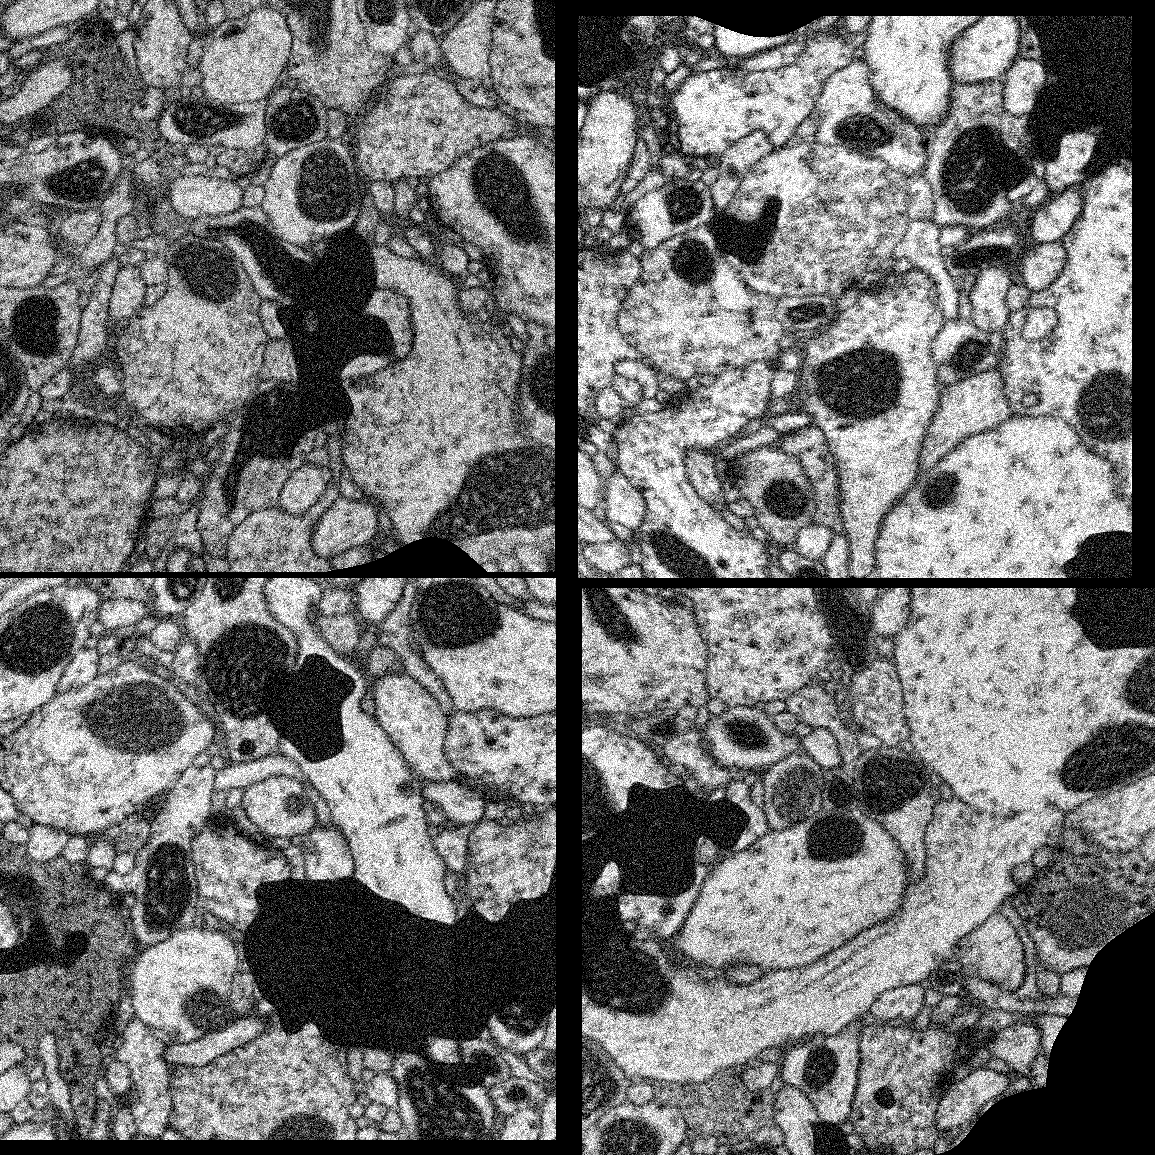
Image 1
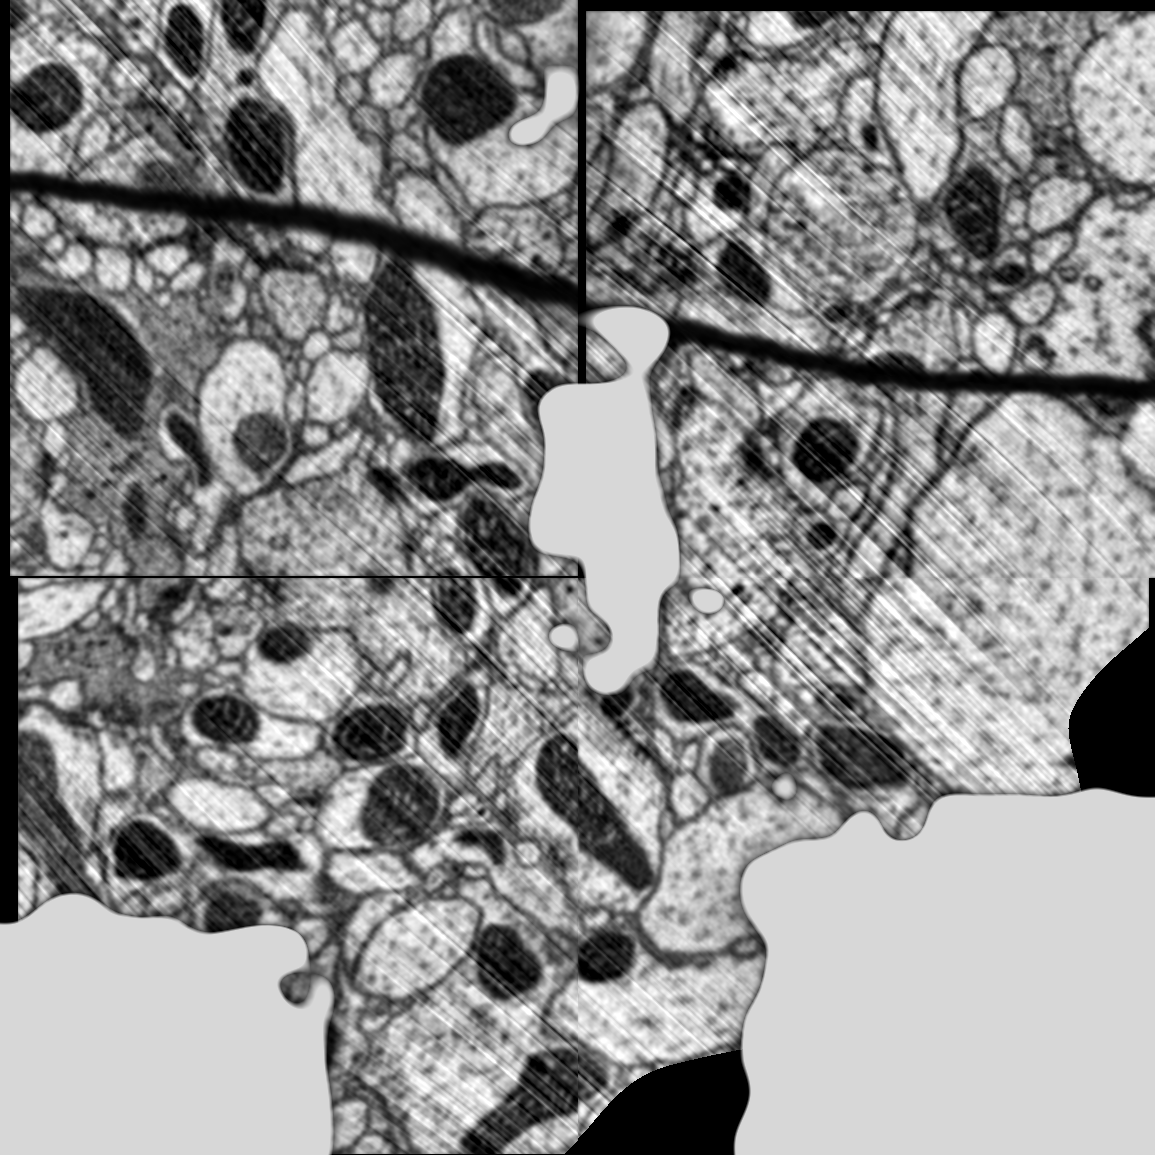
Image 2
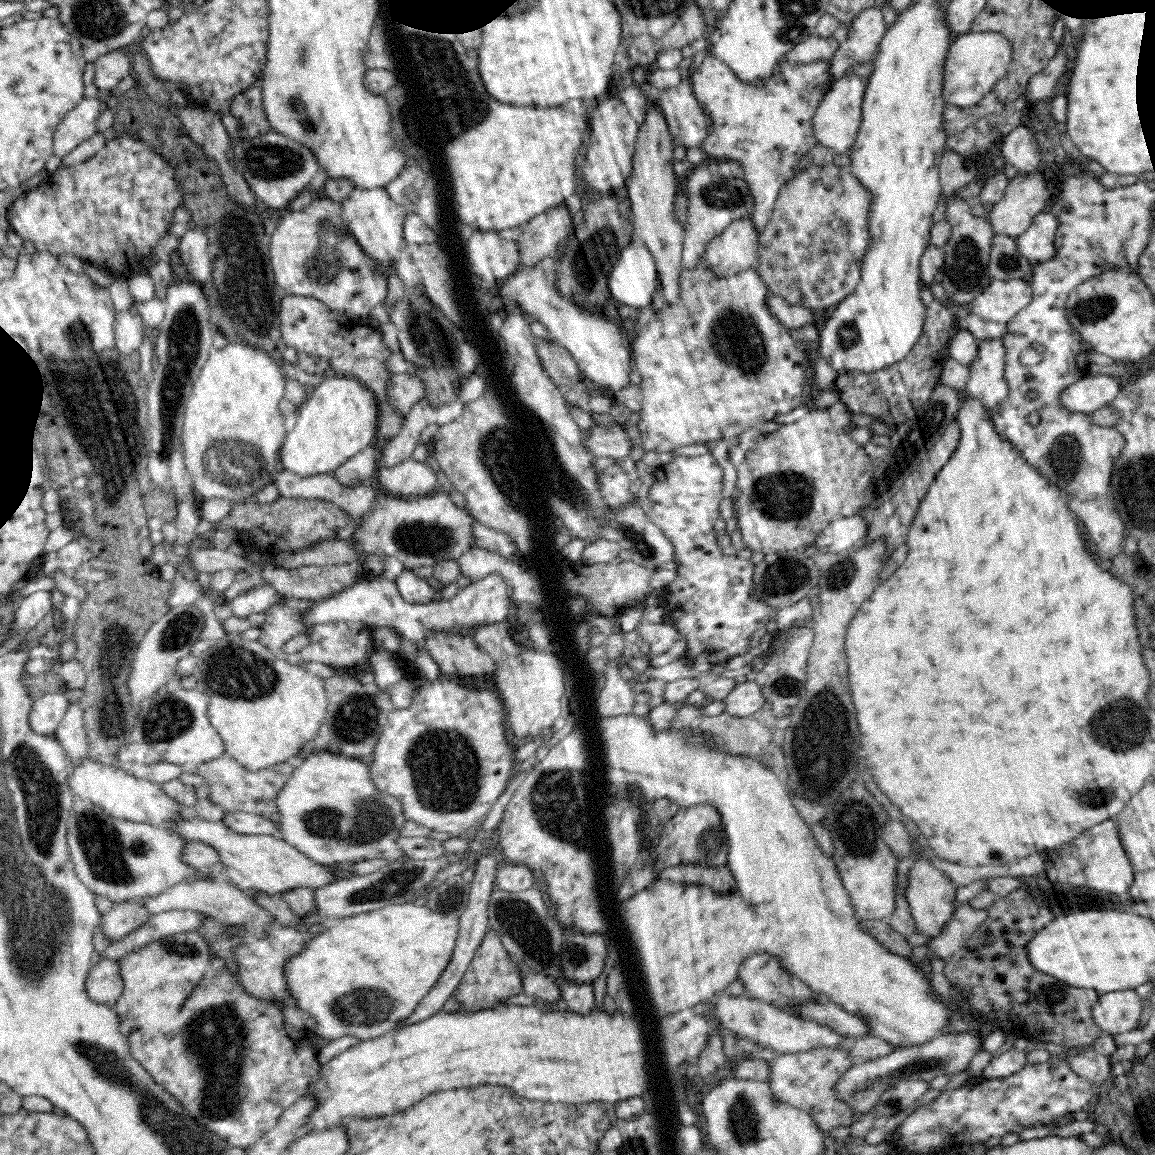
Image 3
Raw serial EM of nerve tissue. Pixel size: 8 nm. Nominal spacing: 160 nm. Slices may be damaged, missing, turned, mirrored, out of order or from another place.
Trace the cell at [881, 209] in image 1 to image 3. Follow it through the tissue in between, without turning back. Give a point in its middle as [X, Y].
[812, 252]

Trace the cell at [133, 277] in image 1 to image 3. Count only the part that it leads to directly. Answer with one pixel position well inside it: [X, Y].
[103, 984]

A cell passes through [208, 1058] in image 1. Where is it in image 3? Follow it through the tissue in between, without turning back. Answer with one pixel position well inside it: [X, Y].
[410, 479]

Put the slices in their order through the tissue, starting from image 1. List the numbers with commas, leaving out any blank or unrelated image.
1, 2, 3

